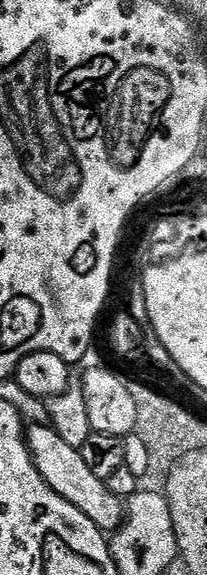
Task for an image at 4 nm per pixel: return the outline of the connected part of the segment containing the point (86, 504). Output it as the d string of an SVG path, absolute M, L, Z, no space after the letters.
M32 424L25 432L25 442L29 444L33 463L39 469L43 481L47 481L47 485L51 485L51 489L55 489L59 497L71 501L71 505L75 505L79 513L91 517L91 521L95 521L99 530L106 533L116 532L121 525L126 504L122 496L111 493L106 480L91 473L87 461L83 461L81 448L72 447L67 441L63 441L63 437L52 425L43 424Z

